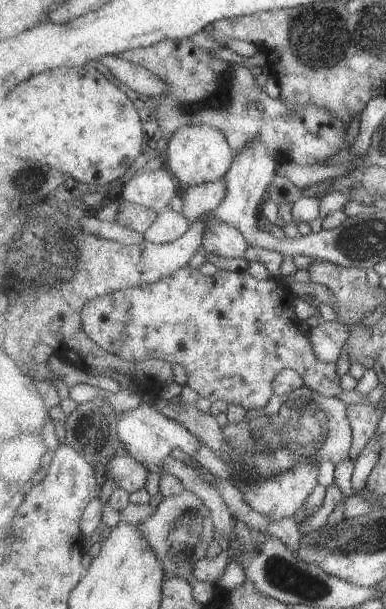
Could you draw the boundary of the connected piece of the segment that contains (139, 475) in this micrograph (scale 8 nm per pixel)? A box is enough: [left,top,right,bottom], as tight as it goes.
[107,455,150,495]

